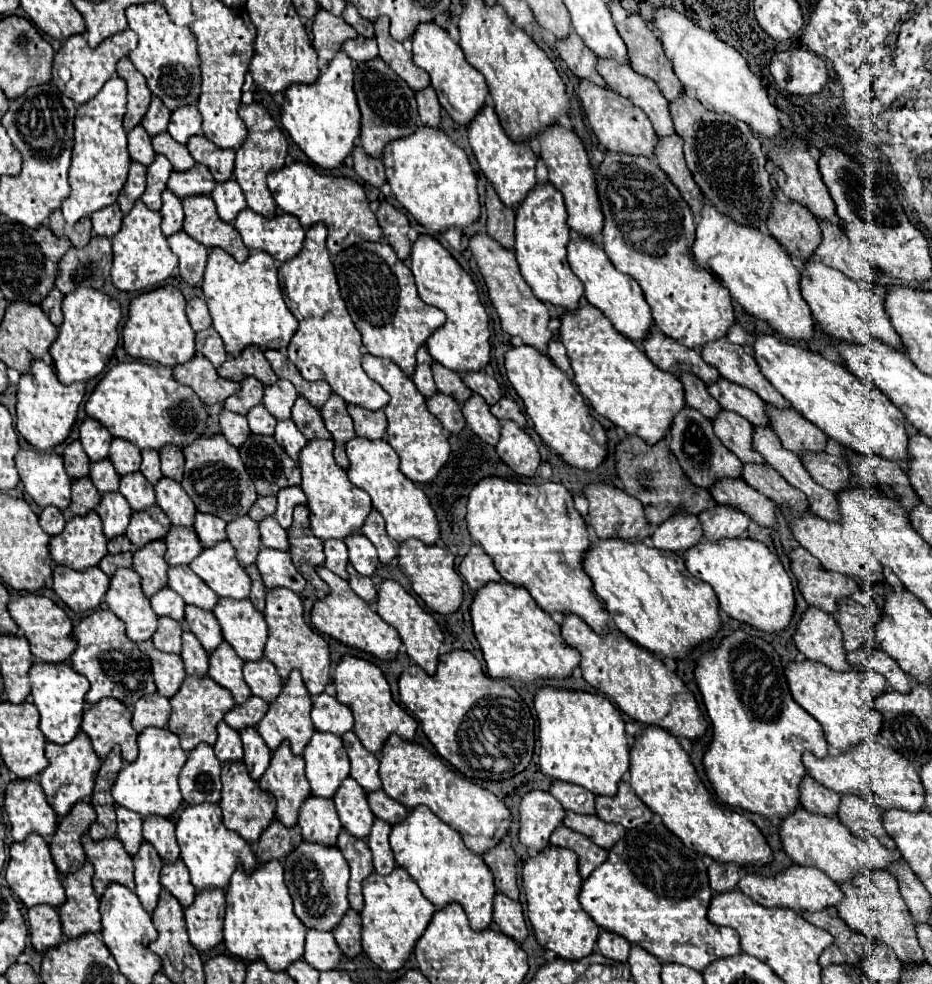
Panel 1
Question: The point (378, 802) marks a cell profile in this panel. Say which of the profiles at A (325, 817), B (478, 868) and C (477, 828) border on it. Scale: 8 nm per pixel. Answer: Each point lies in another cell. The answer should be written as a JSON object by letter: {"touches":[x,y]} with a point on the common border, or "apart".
{"A":"apart","B":{"touches":[402,821]},"C":{"touches":[395,800]}}

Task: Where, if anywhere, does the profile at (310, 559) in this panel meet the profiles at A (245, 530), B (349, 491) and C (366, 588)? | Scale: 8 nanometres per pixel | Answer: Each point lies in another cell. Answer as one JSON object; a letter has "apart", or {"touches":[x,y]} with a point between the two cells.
{"A":"apart","B":{"touches":[310,524]},"C":"apart"}

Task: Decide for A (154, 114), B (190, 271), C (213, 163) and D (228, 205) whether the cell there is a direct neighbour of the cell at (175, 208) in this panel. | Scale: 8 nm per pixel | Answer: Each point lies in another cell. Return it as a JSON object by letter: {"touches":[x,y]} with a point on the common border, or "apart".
{"A":"apart","B":{"touches":[174,233]},"C":"apart","D":"apart"}

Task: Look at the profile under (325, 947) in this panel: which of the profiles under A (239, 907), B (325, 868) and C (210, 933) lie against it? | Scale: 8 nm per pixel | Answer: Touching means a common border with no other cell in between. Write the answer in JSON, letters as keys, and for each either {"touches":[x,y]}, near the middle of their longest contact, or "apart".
{"A":{"touches":[304,943]},"B":{"touches":[320,930]},"C":"apart"}

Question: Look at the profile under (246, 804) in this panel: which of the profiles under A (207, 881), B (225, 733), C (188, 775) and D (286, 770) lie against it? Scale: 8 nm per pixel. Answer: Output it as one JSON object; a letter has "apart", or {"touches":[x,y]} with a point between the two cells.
{"A":{"touches":[229,829]},"B":{"touches":[231,761]},"C":{"touches":[221,783]},"D":{"touches":[270,795]}}

